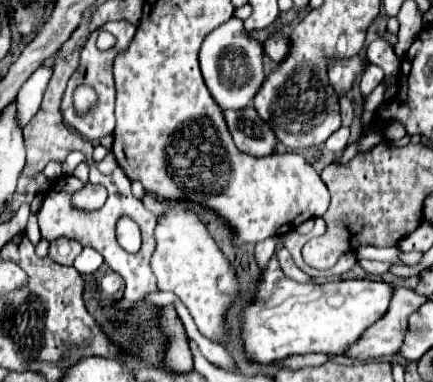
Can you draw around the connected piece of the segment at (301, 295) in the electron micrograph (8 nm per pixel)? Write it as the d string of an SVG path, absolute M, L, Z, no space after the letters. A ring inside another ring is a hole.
M277 255L259 275L253 301L241 309L241 349L249 363L273 363L289 355L331 353L343 355L361 333L381 319L389 307L392 286L370 279L329 283L297 283L283 275Z

